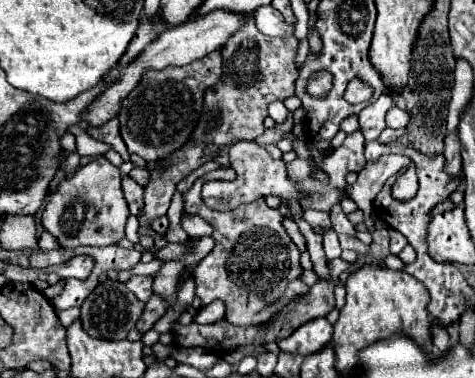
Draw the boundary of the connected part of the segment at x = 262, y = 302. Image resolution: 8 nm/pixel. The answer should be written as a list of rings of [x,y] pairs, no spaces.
[[[219,168],[215,172],[209,172],[201,178],[195,180],[195,184],[183,194],[183,204],[185,204],[185,212],[193,212],[199,214],[203,220],[207,220],[213,226],[213,234],[211,238],[215,240],[213,250],[195,266],[195,284],[197,290],[195,294],[201,298],[201,304],[209,304],[213,300],[223,300],[227,306],[225,312],[225,320],[229,320],[231,324],[237,326],[249,326],[249,324],[263,324],[269,322],[271,316],[279,310],[279,306],[283,306],[283,302],[289,302],[291,298],[295,298],[297,294],[305,294],[309,290],[307,284],[297,282],[299,274],[301,274],[301,264],[299,264],[299,250],[293,244],[293,240],[289,238],[287,230],[283,228],[283,216],[279,214],[279,210],[269,208],[265,204],[265,198],[255,200],[253,204],[247,204],[239,210],[231,210],[231,212],[215,212],[211,208],[207,208],[201,200],[201,186],[207,180],[233,180],[235,178],[235,170],[233,168]]]

